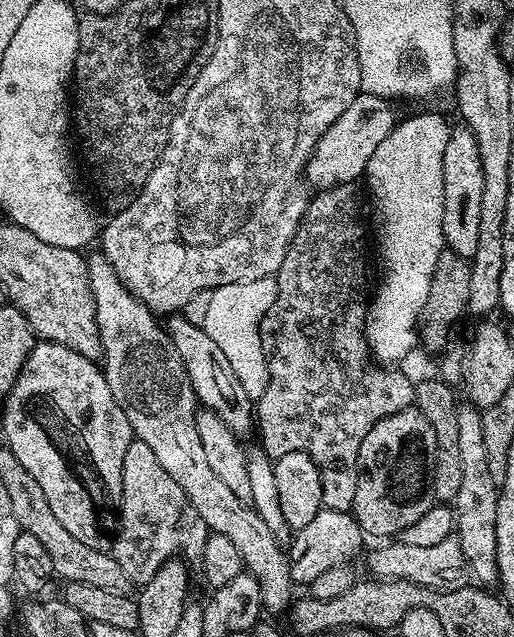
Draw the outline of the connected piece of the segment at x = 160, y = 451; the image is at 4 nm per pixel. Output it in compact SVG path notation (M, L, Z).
M99 250L94 251L94 256L91 255L86 259L87 274L91 282L91 294L95 298L95 318L97 319L97 326L99 328L99 338L101 339L101 360L103 361L103 371L107 378L107 386L111 386L111 394L115 398L115 402L119 402L119 410L123 410L123 414L127 414L127 422L131 422L131 430L136 439L147 442L147 446L151 446L155 458L159 458L159 466L163 466L163 470L167 470L167 474L171 474L171 478L175 478L175 482L179 482L179 486L183 486L183 494L187 494L187 498L191 502L191 506L195 506L195 510L199 510L199 518L205 520L205 524L209 527L210 532L218 532L223 534L223 538L227 542L232 542L241 555L241 563L244 571L249 572L255 578L255 582L259 584L261 591L261 606L266 613L281 612L284 613L286 609L292 605L295 599L295 585L291 574L289 573L289 562L286 553L283 551L282 545L277 541L275 536L271 534L271 530L267 530L267 522L263 522L263 518L259 518L259 514L246 501L235 498L223 481L214 474L211 466L207 463L203 454L203 446L199 442L199 434L195 431L195 414L199 410L197 402L197 395L193 392L191 382L187 378L187 370L183 366L183 362L179 358L179 354L175 350L175 346L171 342L168 331L164 327L157 325L158 317L143 303L139 298L135 298L135 294L131 294L131 290L127 290L127 286L119 278L119 274L115 274L115 266L111 266L111 262L107 262L107 258Z

